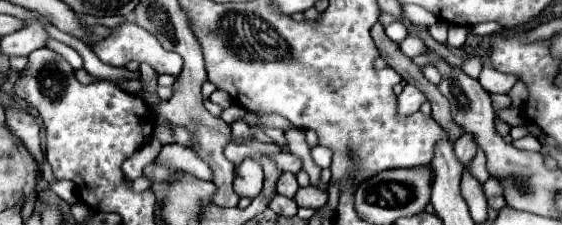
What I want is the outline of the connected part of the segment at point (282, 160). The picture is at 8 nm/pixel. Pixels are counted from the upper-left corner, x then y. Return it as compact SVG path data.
M281 151L281 153L259 153L259 155L271 155L271 159L275 159L275 163L279 163L279 169L281 171L291 171L291 173L299 173L299 169L303 167L301 165L301 159L289 151Z

